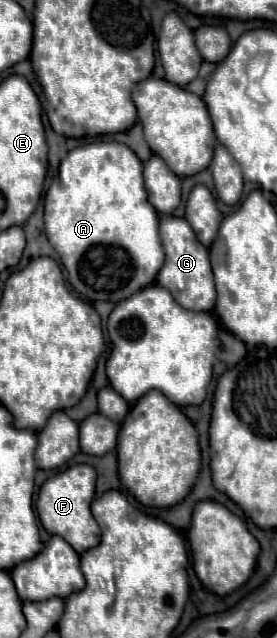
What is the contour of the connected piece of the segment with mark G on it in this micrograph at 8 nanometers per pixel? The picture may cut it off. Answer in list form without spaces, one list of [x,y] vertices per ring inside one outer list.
[[[161,217],[159,233],[165,249],[165,265],[157,275],[157,283],[165,287],[181,307],[189,311],[211,311],[215,307],[215,283],[207,249],[197,241],[193,229],[183,217]]]

